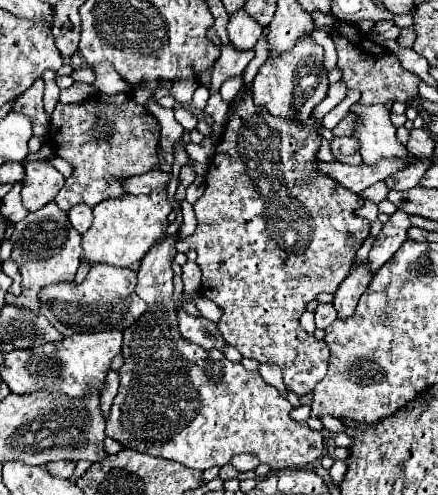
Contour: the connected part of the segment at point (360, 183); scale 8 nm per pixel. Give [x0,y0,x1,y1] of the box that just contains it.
[317,156,417,194]

